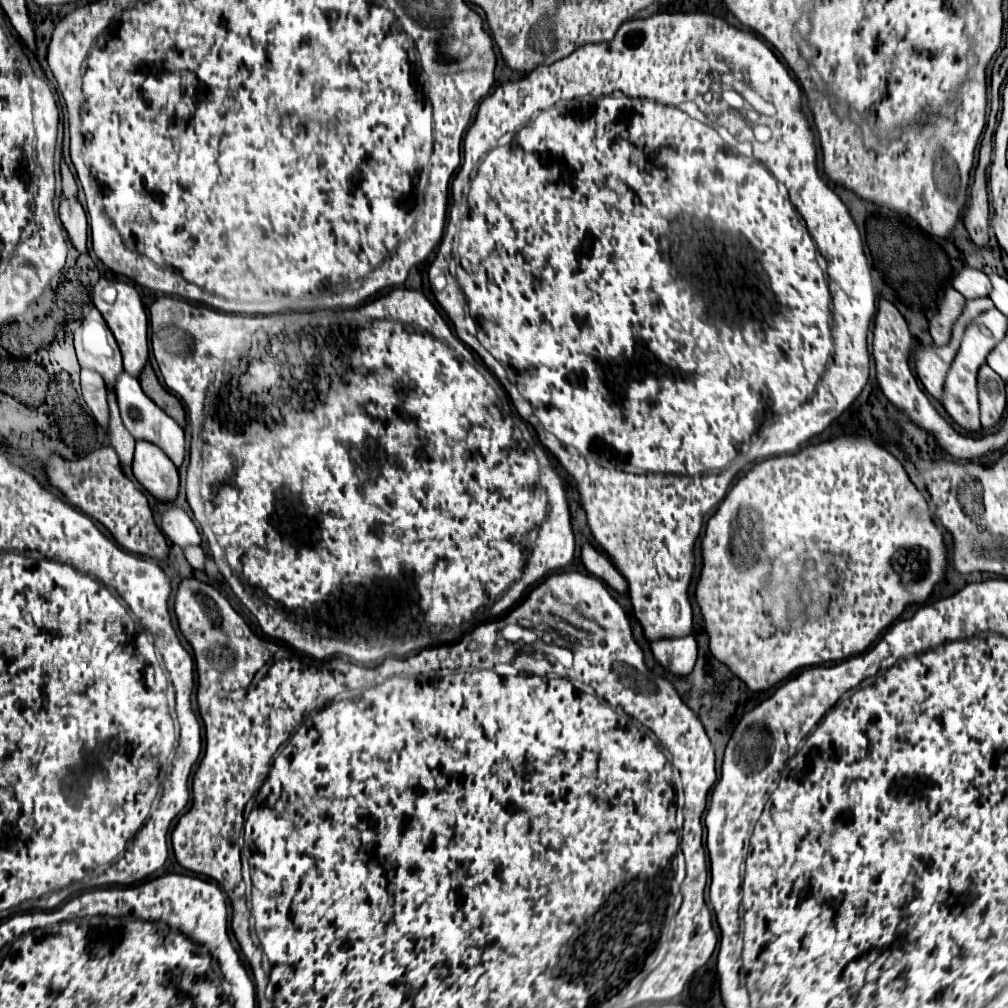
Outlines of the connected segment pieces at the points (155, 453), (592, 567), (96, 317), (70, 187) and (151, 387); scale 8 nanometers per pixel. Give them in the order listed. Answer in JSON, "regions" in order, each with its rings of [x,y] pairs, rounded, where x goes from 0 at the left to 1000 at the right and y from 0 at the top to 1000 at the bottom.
{"regions":[[[[135,438],[131,469],[137,479],[157,497],[171,499],[177,493],[179,473],[167,451],[151,439]]],[[[579,539],[579,543],[577,543],[577,559],[579,559],[579,563],[583,564],[585,570],[597,574],[609,586],[613,586],[613,588],[623,586],[623,580],[621,580],[619,572],[605,561],[603,555],[599,555],[599,551],[593,545],[589,545],[583,539]]],[[[91,307],[73,328],[73,344],[79,364],[99,370],[105,384],[113,386],[115,372],[121,368],[121,352],[97,307]]],[[[63,158],[60,160],[60,176],[62,176],[62,197],[73,197],[77,191],[77,184]]],[[[149,362],[143,364],[143,368],[141,368],[141,372],[139,372],[139,382],[141,382],[141,388],[143,388],[159,406],[163,406],[179,424],[185,422],[185,412],[183,412],[181,400],[179,400],[173,392],[169,392],[169,390],[157,380],[157,376],[155,376],[155,372],[153,372],[153,368],[151,368]]]]}

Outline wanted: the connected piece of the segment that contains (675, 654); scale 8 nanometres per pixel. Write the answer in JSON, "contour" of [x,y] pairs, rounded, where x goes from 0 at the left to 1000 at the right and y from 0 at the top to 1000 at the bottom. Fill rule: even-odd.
{"contour":[[[681,630],[675,634],[655,634],[645,640],[649,654],[667,670],[681,672],[690,658],[690,634]]]}

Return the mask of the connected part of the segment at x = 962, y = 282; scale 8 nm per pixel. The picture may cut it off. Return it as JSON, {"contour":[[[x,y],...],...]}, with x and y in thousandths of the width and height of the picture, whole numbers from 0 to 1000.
{"contour":[[[954,265],[952,271],[946,275],[944,285],[952,289],[958,297],[970,297],[970,295],[980,295],[984,289],[984,281],[980,273],[976,273],[970,267],[964,265]]]}

